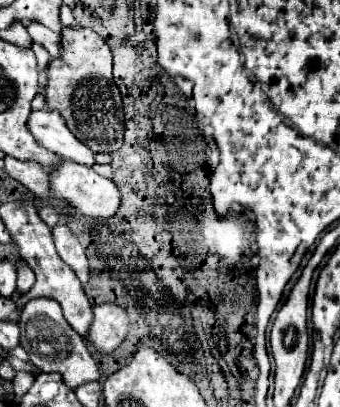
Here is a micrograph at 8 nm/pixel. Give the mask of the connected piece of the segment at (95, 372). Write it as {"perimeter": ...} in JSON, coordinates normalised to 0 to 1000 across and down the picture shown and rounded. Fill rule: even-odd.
{"perimeter":[[[91,735],[62,769],[62,853],[85,867],[85,882],[97,897],[109,897],[132,916],[179,916],[191,941],[221,956],[238,941],[256,936],[285,936],[291,931],[291,902],[279,897],[274,872],[256,857],[256,843],[238,833],[232,818],[221,818],[179,764],[179,749],[156,735]],[[132,848],[132,867],[126,867]]]}

